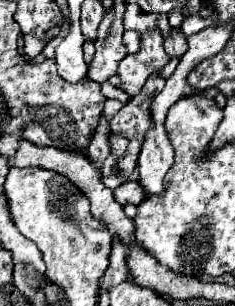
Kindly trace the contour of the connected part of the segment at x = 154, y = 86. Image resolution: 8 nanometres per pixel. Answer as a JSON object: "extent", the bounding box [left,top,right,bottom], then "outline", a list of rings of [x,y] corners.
{"extent":[110,72,166,176],"outline":[[[160,72],[150,74],[150,78],[142,86],[142,90],[128,104],[124,104],[110,120],[110,132],[118,132],[130,140],[124,158],[118,162],[118,168],[122,168],[122,172],[126,172],[126,176],[130,176],[132,170],[136,168],[136,160],[138,160],[140,148],[144,144],[146,132],[152,130],[152,126],[154,126],[150,104],[154,100],[154,96],[164,88],[164,82],[166,80],[162,78]]]}

